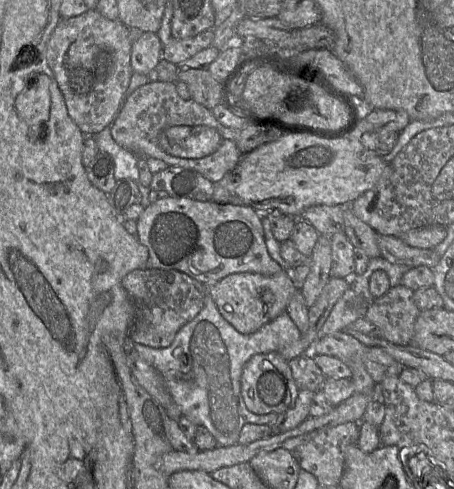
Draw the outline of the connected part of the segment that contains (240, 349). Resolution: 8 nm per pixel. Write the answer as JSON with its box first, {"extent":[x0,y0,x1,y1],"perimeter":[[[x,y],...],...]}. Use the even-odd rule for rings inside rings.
{"extent":[134,294,301,447],"perimeter":[[[208,294],[203,309],[192,321],[181,328],[169,347],[153,348],[134,342],[134,348],[144,360],[161,373],[182,416],[197,425],[203,425],[214,436],[219,446],[227,447],[238,444],[239,435],[244,425],[266,424],[271,426],[279,417],[277,413],[255,414],[246,407],[241,393],[241,376],[245,364],[256,354],[277,352],[295,343],[300,337],[301,332],[287,311],[282,312],[256,332],[242,334],[224,319]]]}

